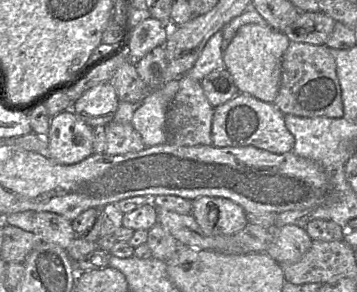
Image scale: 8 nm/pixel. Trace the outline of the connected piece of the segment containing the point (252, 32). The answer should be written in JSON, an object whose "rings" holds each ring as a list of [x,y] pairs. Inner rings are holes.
{"rings":[[[258,24],[241,26],[223,50],[225,69],[230,73],[239,92],[274,104],[281,82],[282,58],[290,43],[283,32],[269,26]]]}

